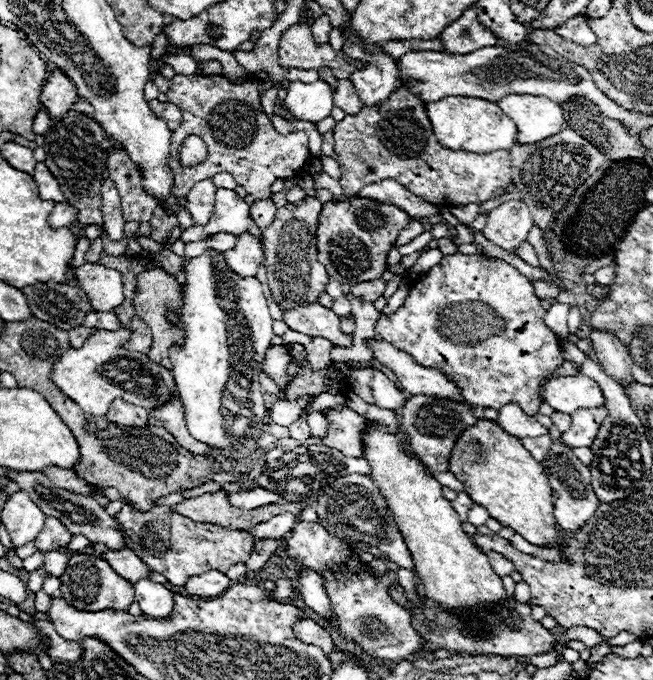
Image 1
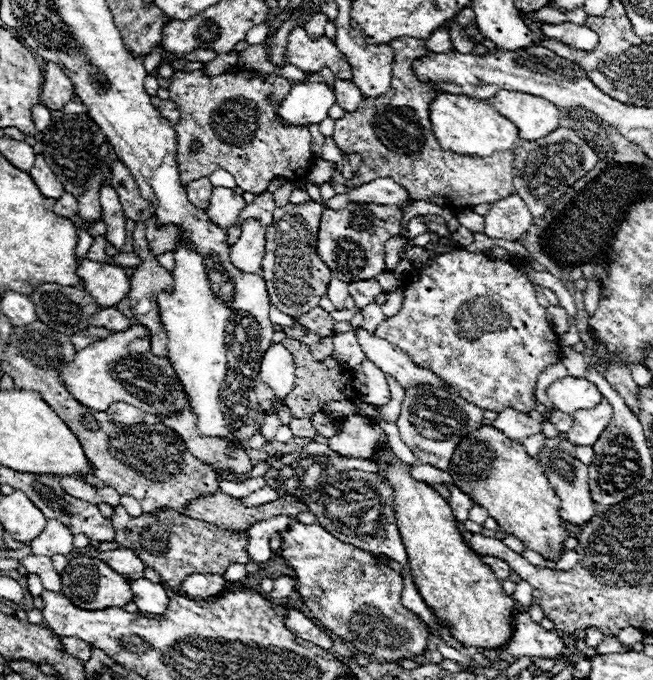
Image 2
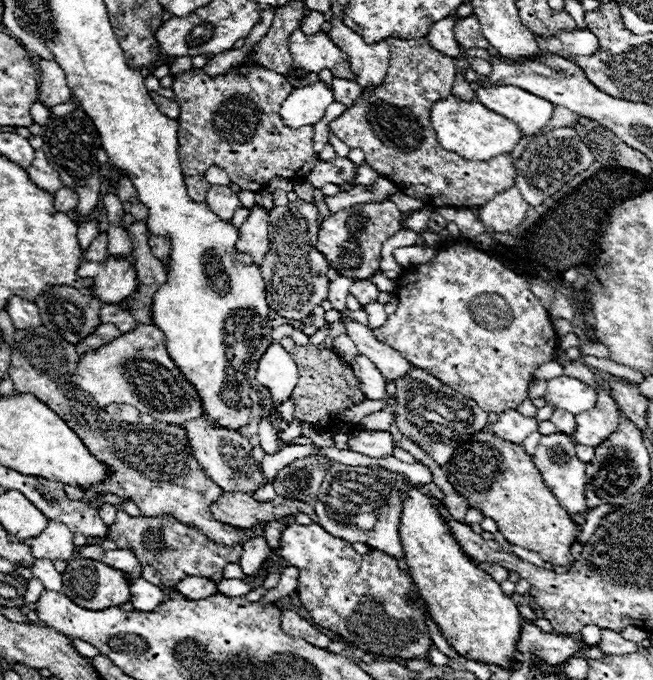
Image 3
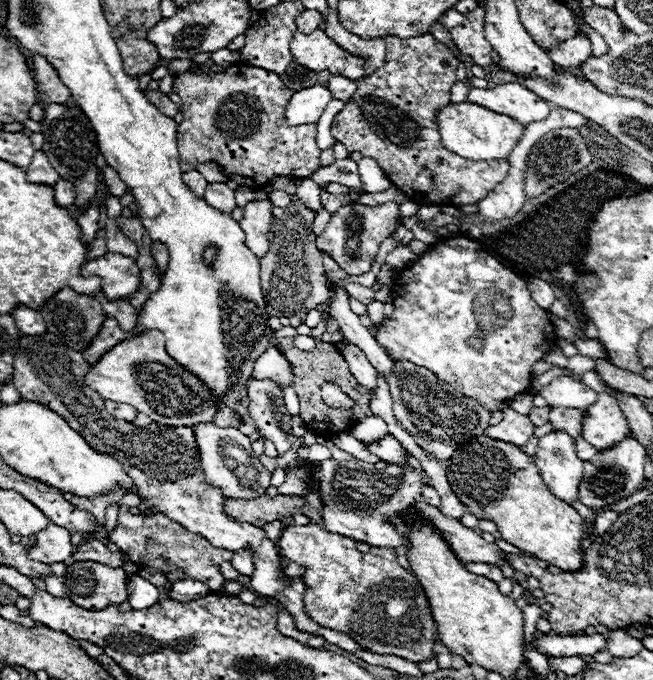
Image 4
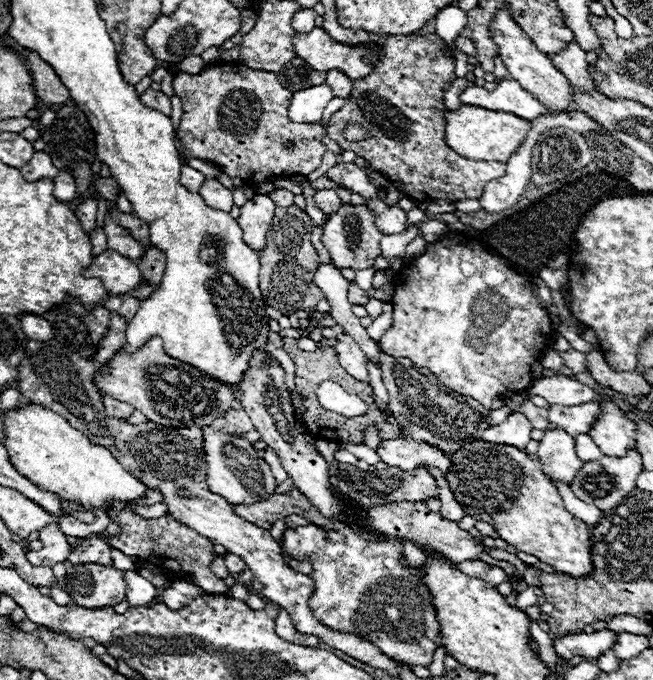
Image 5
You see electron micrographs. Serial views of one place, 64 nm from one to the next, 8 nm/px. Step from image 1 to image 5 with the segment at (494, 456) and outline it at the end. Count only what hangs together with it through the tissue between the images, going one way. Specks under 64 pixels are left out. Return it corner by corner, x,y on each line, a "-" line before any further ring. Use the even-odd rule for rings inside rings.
474,440
454,452
446,480
468,516
492,524
500,538
516,550
536,556
562,574
590,574
590,526
564,508
556,486
546,478
534,456
514,446

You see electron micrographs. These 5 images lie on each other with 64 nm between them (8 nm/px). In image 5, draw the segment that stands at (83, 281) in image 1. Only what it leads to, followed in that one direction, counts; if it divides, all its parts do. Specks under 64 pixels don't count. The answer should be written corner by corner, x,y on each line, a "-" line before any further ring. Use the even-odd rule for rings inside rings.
106,250
106,254
96,256
94,262
82,274
100,278
110,296
128,294
136,290
142,280
136,262
114,250

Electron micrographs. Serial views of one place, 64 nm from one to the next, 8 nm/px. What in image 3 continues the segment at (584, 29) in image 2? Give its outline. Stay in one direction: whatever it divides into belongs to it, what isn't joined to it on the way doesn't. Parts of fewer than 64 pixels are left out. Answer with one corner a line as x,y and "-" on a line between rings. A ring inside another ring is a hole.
576,28
572,32
556,32
548,38
538,38
540,50
550,50
552,54
570,56
590,56
598,50
598,38
590,30

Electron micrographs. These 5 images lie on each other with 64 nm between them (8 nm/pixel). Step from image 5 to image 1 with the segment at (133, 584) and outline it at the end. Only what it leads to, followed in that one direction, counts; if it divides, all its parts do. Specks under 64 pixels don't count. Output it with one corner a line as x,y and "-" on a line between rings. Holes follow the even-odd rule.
142,580
134,584
136,602
140,604
144,616
148,618
168,618
174,610
174,594
164,584
156,584
152,580

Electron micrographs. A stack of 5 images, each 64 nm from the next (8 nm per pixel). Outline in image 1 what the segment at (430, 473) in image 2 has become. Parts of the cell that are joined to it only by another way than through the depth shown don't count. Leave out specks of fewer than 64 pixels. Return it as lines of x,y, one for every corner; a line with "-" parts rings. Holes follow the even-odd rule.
432,472
432,474
434,474
434,478
438,478
438,482
442,482
442,486
448,486
448,488
452,488
456,492
464,490
462,482
452,472
448,472
448,474
436,474
436,472

